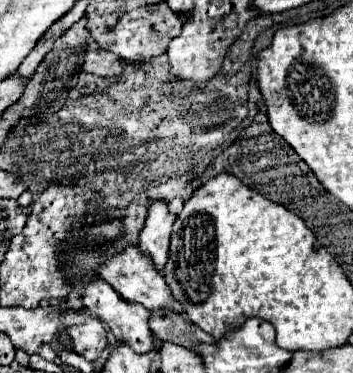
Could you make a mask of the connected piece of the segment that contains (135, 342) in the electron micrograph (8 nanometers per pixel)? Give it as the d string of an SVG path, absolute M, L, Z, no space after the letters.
M90 278L90 282L86 284L86 290L84 290L84 298L82 298L82 310L88 312L88 314L94 314L98 316L102 322L106 322L110 326L110 330L114 332L116 340L122 342L122 344L128 344L136 354L146 354L150 350L158 350L160 348L160 342L154 340L154 332L150 330L148 326L148 320L152 316L150 310L146 310L144 306L138 306L138 304L132 304L132 302L126 302L122 296L118 296L114 292L114 288L104 282L102 278Z

